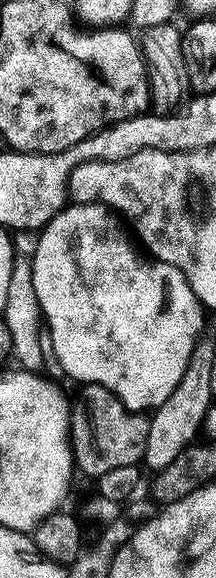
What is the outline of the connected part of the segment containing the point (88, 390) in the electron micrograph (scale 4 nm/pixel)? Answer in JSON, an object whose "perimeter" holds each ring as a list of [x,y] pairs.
{"perimeter":[[[87,383],[79,386],[80,394],[70,405],[70,444],[72,456],[77,470],[80,469],[89,479],[106,475],[106,471],[114,471],[118,467],[140,465],[146,451],[146,439],[150,435],[150,420],[143,412],[127,409],[122,399],[115,397],[110,390],[101,385]]]}

